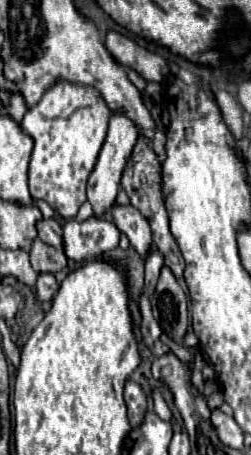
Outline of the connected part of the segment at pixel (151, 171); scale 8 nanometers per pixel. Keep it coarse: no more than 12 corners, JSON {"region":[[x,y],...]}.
{"region":[[139,136],[121,186],[149,220],[153,244],[183,278],[185,262],[169,230],[161,172]]}

